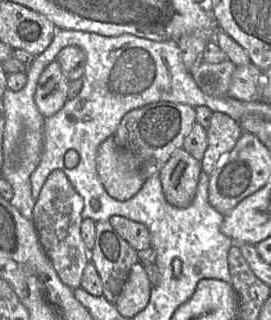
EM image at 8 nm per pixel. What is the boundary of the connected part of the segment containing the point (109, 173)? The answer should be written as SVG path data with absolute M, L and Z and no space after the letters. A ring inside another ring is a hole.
M114 136L108 137L98 147L96 170L107 193L118 201L135 196L147 179L138 158L121 147Z

